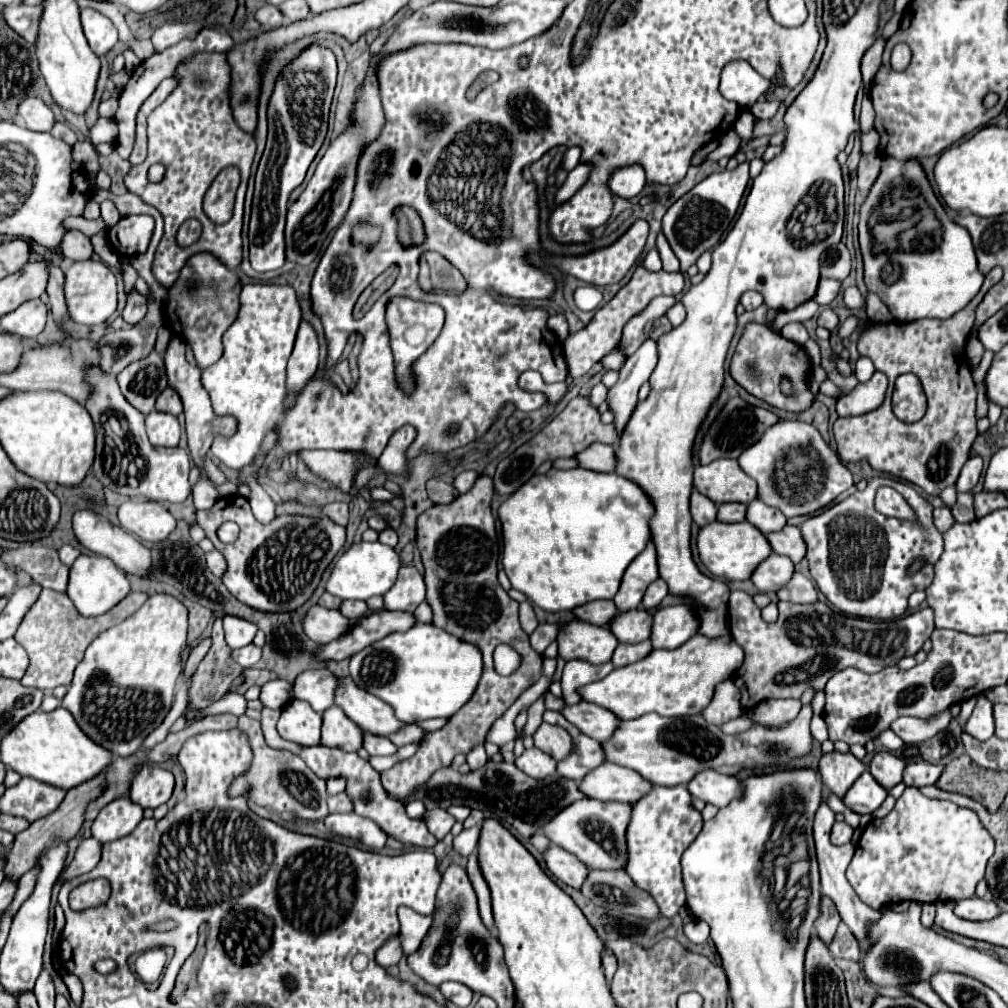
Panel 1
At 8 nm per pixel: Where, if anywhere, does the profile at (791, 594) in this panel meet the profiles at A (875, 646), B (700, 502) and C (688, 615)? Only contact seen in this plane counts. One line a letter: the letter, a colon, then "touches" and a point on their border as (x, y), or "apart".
A: touches (798, 602)
B: apart
C: apart

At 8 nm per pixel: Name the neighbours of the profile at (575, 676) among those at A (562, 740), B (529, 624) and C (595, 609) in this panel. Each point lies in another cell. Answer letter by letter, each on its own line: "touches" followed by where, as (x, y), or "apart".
A: apart
B: apart
C: apart

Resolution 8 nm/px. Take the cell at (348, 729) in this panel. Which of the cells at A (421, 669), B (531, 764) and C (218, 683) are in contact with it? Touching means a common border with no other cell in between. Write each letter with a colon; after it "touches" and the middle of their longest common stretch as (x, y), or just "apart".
A: apart
B: apart
C: apart

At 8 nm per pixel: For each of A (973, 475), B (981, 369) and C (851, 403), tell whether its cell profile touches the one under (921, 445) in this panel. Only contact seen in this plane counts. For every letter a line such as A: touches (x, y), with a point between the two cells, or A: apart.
A: touches (961, 471)
B: touches (972, 378)
C: touches (880, 404)

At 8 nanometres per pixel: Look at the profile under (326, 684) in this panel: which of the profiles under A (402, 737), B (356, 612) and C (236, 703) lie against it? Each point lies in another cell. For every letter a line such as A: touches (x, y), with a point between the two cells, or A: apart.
A: apart
B: apart
C: apart

